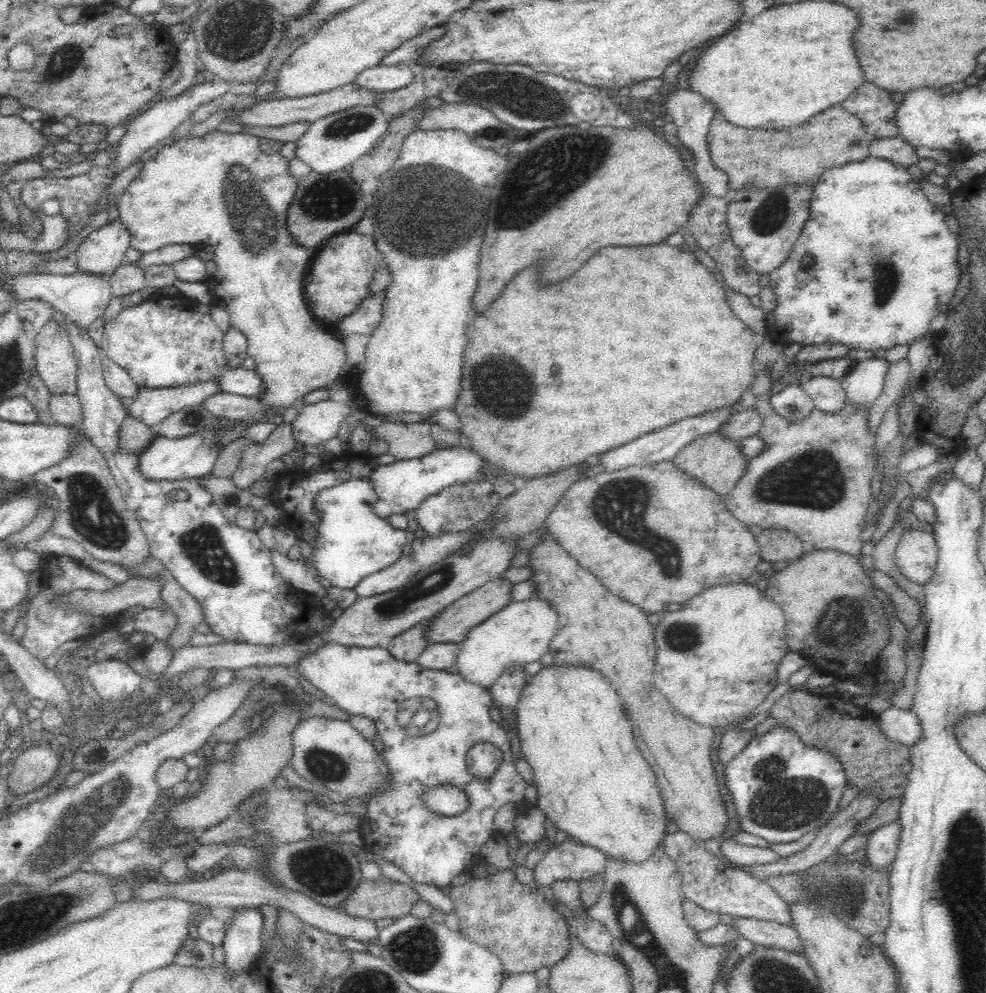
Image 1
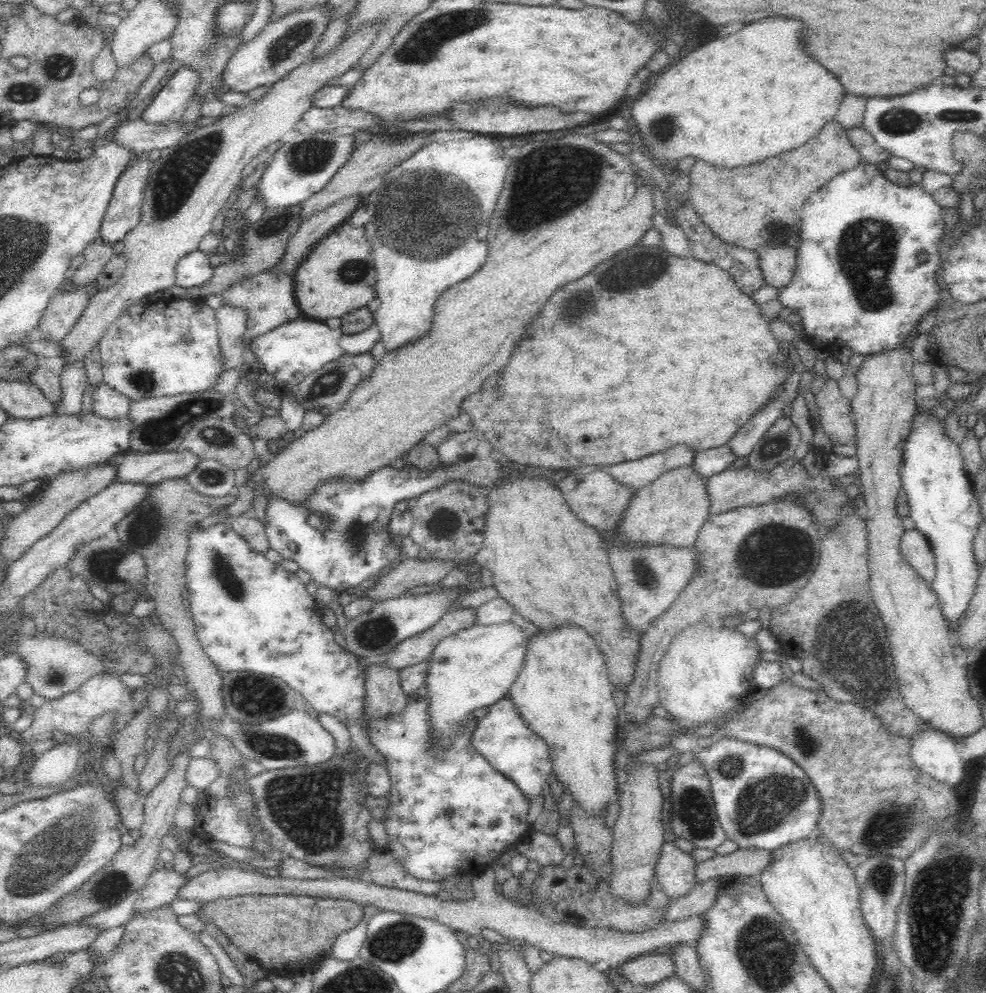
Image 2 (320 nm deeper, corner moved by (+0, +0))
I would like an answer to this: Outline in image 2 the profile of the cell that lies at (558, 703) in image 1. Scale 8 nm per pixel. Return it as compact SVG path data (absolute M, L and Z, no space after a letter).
M566 623L559 629L532 636L523 661L508 697L528 727L548 745L552 775L562 784L564 791L572 795L576 804L580 804L589 816L598 818L600 812L606 812L610 800L614 798L617 783L613 765L618 750L618 707L612 697L612 684L603 655L584 628Z

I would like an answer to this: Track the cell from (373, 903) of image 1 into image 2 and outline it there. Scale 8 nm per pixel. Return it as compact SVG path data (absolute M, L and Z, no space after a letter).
M242 895L218 898L199 906L200 914L212 921L227 937L230 943L251 956L267 972L286 977L294 974L307 960L318 960L330 949L337 936L354 928L363 916L364 905L352 900L336 898L314 898L313 896L280 895Z

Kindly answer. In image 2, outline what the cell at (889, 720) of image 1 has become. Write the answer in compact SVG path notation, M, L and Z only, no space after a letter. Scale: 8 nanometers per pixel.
M927 728L910 736L910 758L920 770L954 789L963 780L965 760L956 750L952 739L944 734L932 733Z

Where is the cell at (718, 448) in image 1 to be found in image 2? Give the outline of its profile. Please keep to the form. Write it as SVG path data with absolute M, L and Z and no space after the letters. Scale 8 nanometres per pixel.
M692 466L676 468L637 490L629 500L615 534L623 544L671 544L674 548L693 546L709 515L710 499L702 479Z

